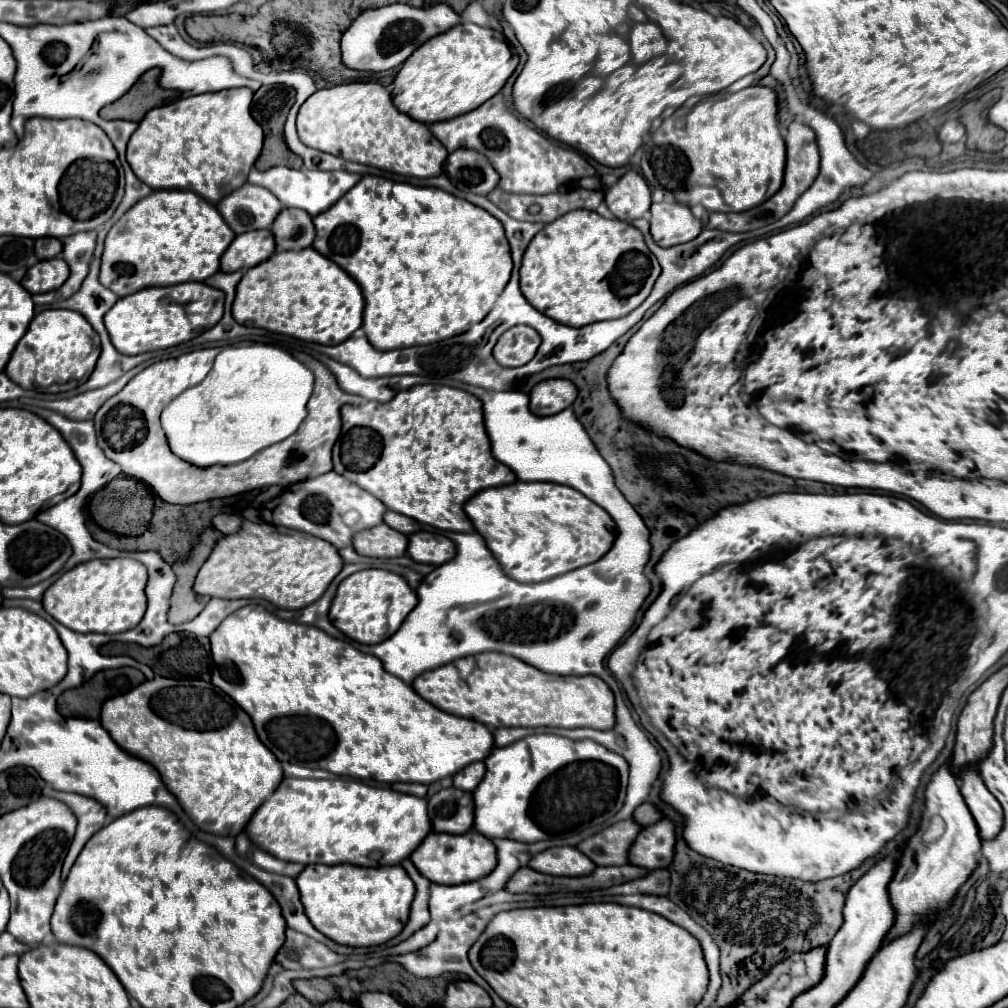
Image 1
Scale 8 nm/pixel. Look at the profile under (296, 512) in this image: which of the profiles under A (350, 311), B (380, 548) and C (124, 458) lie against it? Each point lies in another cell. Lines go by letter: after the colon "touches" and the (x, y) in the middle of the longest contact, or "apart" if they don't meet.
A: apart
B: touches (364, 529)
C: touches (323, 473)

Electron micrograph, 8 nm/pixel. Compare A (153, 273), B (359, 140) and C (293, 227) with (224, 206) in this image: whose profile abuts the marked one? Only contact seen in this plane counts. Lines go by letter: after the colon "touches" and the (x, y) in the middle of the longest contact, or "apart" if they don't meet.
A: touches (224, 221)
B: apart
C: touches (275, 218)

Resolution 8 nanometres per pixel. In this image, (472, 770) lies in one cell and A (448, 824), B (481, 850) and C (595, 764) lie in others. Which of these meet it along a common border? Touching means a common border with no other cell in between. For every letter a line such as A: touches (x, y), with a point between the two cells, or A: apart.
A: touches (462, 789)
B: apart
C: touches (483, 776)

